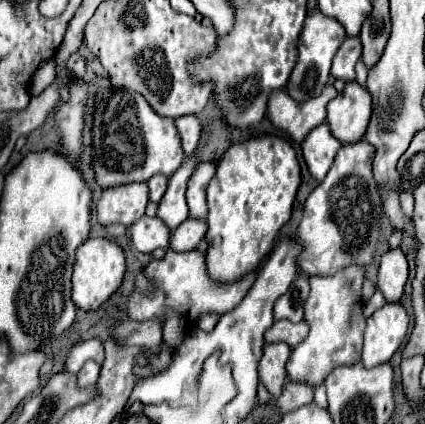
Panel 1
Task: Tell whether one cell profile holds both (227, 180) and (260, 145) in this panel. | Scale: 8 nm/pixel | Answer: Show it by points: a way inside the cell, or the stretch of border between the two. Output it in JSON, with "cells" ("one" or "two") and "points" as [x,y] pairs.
{"cells":"one","points":[[225,174],[248,166]]}

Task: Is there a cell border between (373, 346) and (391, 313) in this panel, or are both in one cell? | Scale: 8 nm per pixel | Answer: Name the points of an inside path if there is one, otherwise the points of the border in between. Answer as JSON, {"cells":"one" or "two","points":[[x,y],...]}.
{"cells":"one","points":[[389,332]]}

